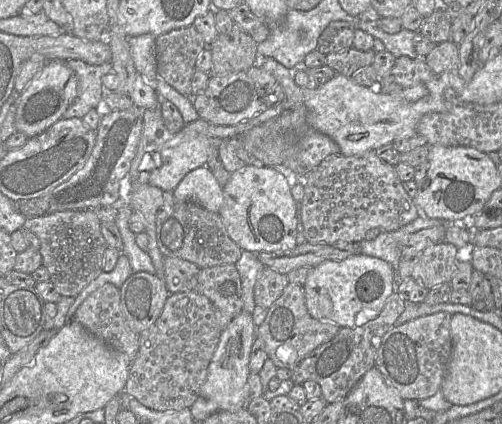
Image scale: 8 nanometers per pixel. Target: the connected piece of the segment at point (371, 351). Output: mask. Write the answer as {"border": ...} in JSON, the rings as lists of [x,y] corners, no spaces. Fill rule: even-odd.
{"border":[[[392,293],[378,317],[361,326],[340,328],[330,341],[306,355],[292,370],[291,380],[294,385],[302,385],[305,381],[312,380],[321,387],[322,399],[326,404],[344,400],[363,375],[374,366],[382,337],[395,325],[405,307],[406,302],[400,295]]]}

